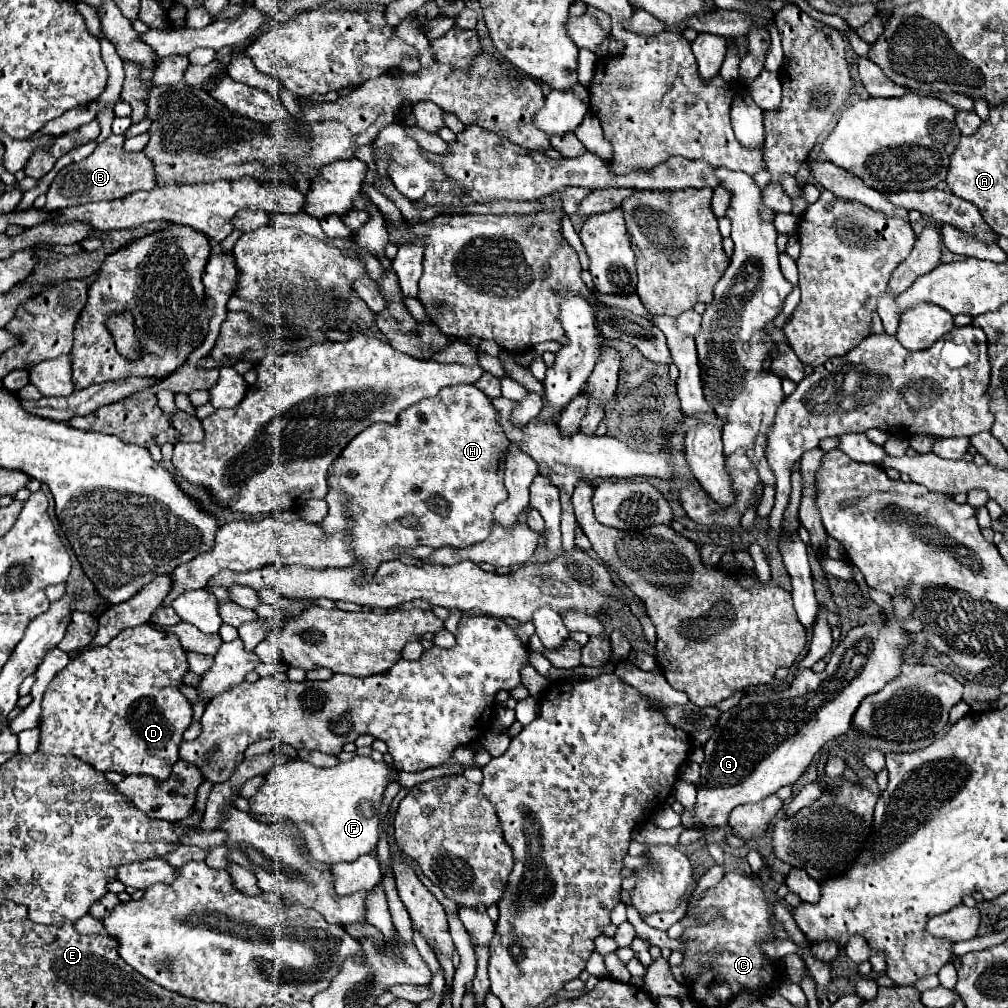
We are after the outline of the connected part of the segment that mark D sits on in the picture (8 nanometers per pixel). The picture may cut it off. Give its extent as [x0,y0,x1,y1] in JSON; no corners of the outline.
[40,624,192,780]

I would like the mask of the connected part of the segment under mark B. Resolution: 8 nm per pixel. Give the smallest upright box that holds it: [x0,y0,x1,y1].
[44,134,156,212]

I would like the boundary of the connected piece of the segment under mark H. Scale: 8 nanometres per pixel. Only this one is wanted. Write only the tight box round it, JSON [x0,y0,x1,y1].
[322,384,510,578]

